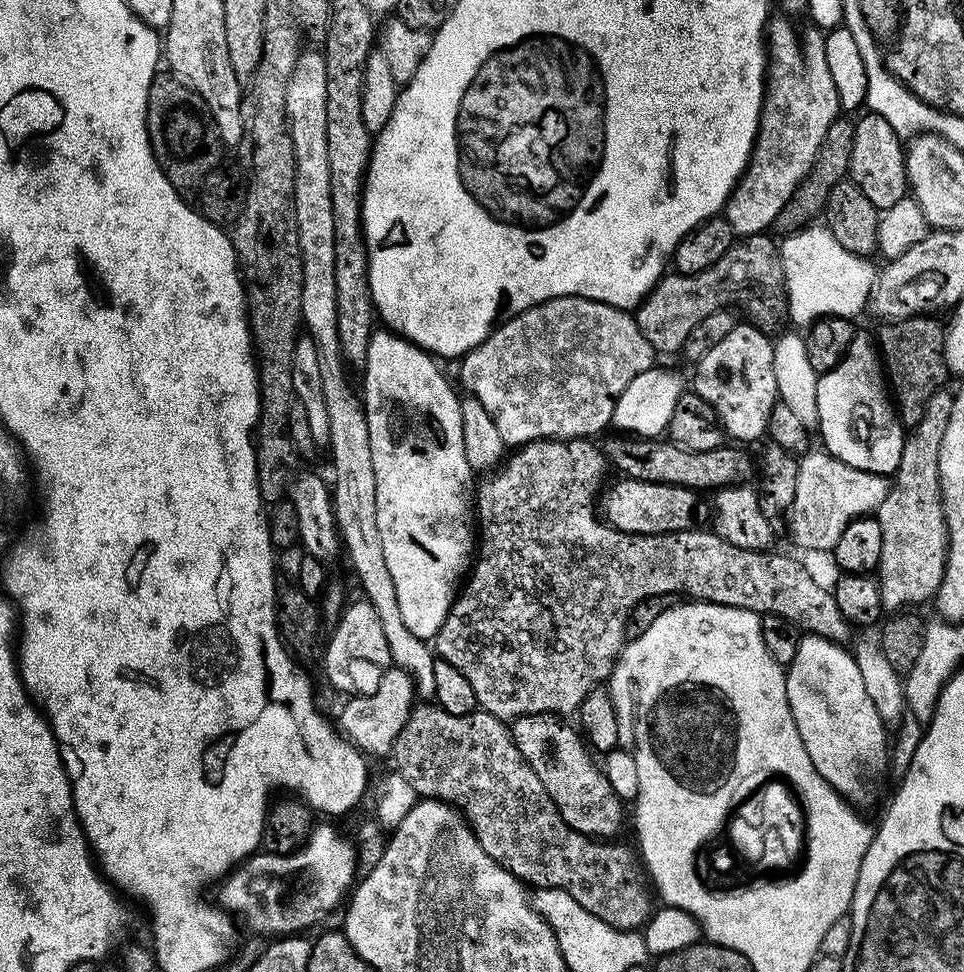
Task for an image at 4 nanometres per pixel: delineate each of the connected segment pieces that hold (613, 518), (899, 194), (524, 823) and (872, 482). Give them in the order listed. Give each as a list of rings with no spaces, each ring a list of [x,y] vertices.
[[[616,478],[601,491],[598,508],[603,519],[620,532],[653,536],[667,532],[684,532],[693,527],[696,516],[697,489],[673,484],[655,484],[627,478]]]
[[[868,112],[861,120],[855,121],[853,154],[848,171],[852,183],[858,186],[858,190],[862,190],[862,194],[866,194],[866,198],[870,198],[877,210],[888,209],[909,195],[906,148],[902,138],[894,126],[886,122],[886,118],[873,112]]]
[[[424,702],[421,708],[420,705],[413,707],[406,726],[402,726],[398,738],[392,744],[390,756],[396,759],[395,771],[410,782],[417,797],[443,800],[445,804],[459,808],[478,842],[482,842],[482,850],[486,850],[494,862],[510,870],[510,874],[517,876],[525,885],[533,889],[562,890],[570,894],[578,906],[590,910],[590,914],[602,918],[602,922],[622,932],[635,932],[647,924],[654,911],[654,903],[653,893],[642,875],[641,863],[632,858],[630,849],[616,844],[620,842],[605,842],[600,838],[584,836],[578,830],[566,826],[550,794],[546,794],[546,786],[538,782],[538,774],[534,774],[512,741],[512,729],[505,721],[483,710],[470,714],[450,714],[435,703]]]
[[[809,450],[799,457],[797,489],[790,509],[793,542],[812,552],[835,549],[844,527],[859,516],[875,513],[890,487],[888,476],[846,466],[846,462],[834,458],[827,450],[819,451]]]

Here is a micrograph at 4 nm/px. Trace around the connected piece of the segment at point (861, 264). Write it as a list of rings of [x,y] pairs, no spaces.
[[[820,222],[813,223],[811,226],[801,228],[800,231],[785,235],[783,239],[785,240],[783,241],[781,239],[779,241],[778,247],[780,249],[780,261],[784,267],[784,287],[788,290],[788,316],[791,317],[791,319],[794,318],[796,320],[808,320],[807,322],[815,322],[822,316],[846,316],[849,318],[856,318],[856,315],[858,315],[863,308],[865,311],[865,309],[869,307],[872,289],[878,277],[877,265],[872,265],[871,263],[873,261],[871,259],[863,256],[856,256],[850,250],[846,250],[846,246],[842,246],[842,242],[838,242],[834,238],[832,231]]]

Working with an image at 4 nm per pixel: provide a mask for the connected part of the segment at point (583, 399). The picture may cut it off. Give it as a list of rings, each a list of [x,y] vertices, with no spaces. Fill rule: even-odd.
[[[559,296],[550,298],[541,304],[535,304],[525,312],[518,313],[517,316],[508,316],[499,326],[493,328],[492,333],[482,341],[477,348],[471,348],[465,352],[460,364],[460,380],[464,383],[464,392],[473,396],[486,406],[486,414],[494,418],[494,426],[498,426],[498,434],[502,434],[502,442],[509,449],[515,450],[521,444],[529,444],[535,440],[574,440],[577,438],[596,438],[596,435],[604,427],[612,424],[612,415],[614,414],[615,402],[626,386],[634,381],[638,374],[642,374],[647,368],[653,367],[654,353],[650,342],[638,330],[635,315],[631,311],[623,308],[615,308],[609,304],[603,304],[590,298],[581,296]]]

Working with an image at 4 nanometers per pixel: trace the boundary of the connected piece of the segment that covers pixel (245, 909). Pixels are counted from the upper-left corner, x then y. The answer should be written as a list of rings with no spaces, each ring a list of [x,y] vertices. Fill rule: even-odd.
[[[317,823],[311,836],[297,852],[283,856],[261,851],[259,854],[249,856],[244,863],[236,865],[219,885],[219,888],[221,887],[219,907],[235,917],[243,927],[245,924],[249,928],[249,933],[263,938],[283,938],[303,933],[308,930],[304,928],[314,927],[327,910],[338,907],[340,899],[342,904],[349,895],[358,872],[357,849],[357,845],[351,844],[338,829],[331,828],[328,824]]]

